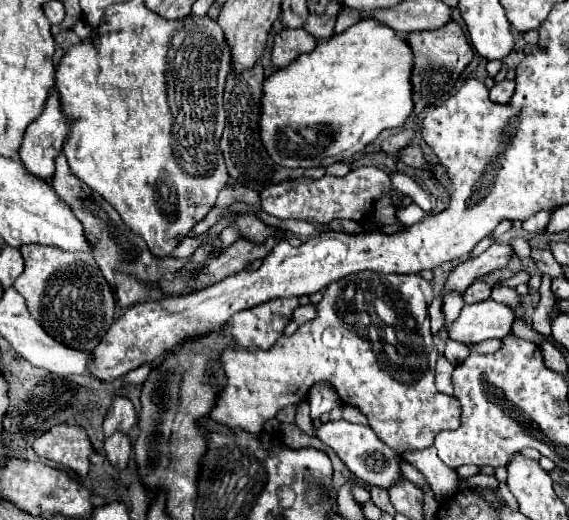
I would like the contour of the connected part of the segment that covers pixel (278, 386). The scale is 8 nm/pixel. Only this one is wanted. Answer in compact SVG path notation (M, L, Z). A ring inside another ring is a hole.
M360 271L360 273L356 273L356 275L346 275L344 279L338 279L338 283L330 283L328 289L326 289L326 293L324 293L324 297L322 297L322 301L316 303L316 317L314 317L312 321L304 323L294 335L290 335L290 337L282 335L282 337L278 339L278 343L274 343L274 347L268 349L268 351L260 351L260 349L258 349L258 351L252 353L252 351L246 351L246 349L232 349L232 347L228 347L228 349L224 349L224 351L220 353L218 365L220 365L222 373L224 373L224 377L226 377L226 385L216 393L216 403L214 403L212 411L210 411L210 417L212 417L216 423L228 425L228 427L240 427L240 429L244 429L244 431L248 431L248 433L260 433L260 431L262 431L262 425L264 425L268 419L274 419L276 413L278 413L282 407L286 407L286 405L290 405L290 403L294 403L294 405L302 403L304 397L308 395L308 389L310 389L314 383L324 381L324 383L330 383L330 385L336 389L338 397L340 397L340 401L344 401L344 405L354 405L354 407L358 407L358 409L366 415L366 419L368 419L372 431L374 431L384 443L388 443L388 447L392 447L392 449L396 449L396 451L414 451L414 449L432 447L432 445L434 445L434 437L436 437L440 431L444 431L444 429L456 429L456 427L460 425L460 403L458 403L458 399L440 393L440 391L436 389L436 385L434 385L434 367L436 367L438 351L436 351L436 345L434 345L434 341L432 341L430 317L428 317L428 305L432 303L432 299L434 299L432 285L430 285L426 279L422 279L420 275L384 275L384 273ZM358 333L368 333L368 339L362 339Z

